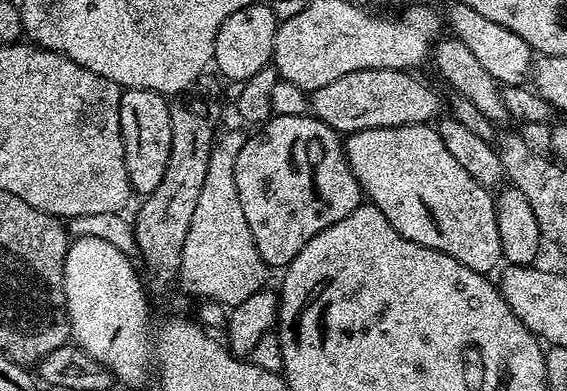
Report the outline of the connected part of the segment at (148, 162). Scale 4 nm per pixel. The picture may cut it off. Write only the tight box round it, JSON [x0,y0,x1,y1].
[120,89,172,195]

